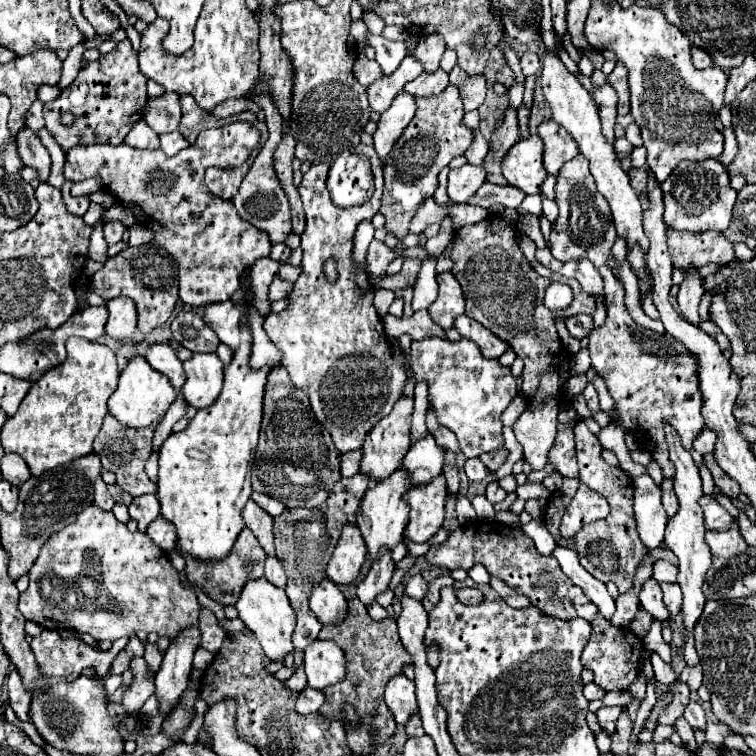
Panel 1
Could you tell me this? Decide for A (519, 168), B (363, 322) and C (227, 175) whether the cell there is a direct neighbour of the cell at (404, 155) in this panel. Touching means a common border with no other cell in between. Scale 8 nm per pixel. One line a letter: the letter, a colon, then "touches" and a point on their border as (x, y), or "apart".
A: apart
B: touches (382, 189)
C: apart

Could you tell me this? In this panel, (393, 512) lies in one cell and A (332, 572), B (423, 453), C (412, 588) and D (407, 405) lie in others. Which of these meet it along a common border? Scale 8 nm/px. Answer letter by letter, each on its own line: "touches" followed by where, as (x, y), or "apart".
A: touches (363, 539)
B: touches (408, 474)
C: apart
D: touches (387, 476)

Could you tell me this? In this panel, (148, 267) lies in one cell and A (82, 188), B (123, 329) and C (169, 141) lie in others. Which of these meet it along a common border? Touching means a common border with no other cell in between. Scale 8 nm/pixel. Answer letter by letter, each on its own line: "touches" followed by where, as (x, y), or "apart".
A: apart
B: touches (133, 303)
C: apart

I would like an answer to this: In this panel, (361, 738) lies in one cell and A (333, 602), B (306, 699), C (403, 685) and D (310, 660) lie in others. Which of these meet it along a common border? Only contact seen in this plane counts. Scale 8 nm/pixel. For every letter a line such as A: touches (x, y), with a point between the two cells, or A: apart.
A: touches (342, 619)
B: touches (323, 700)
C: touches (385, 700)
D: touches (344, 658)

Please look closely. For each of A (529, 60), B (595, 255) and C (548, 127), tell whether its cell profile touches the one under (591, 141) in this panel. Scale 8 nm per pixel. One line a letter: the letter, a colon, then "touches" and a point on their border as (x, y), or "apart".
A: touches (541, 64)
B: touches (600, 193)
C: touches (568, 134)

